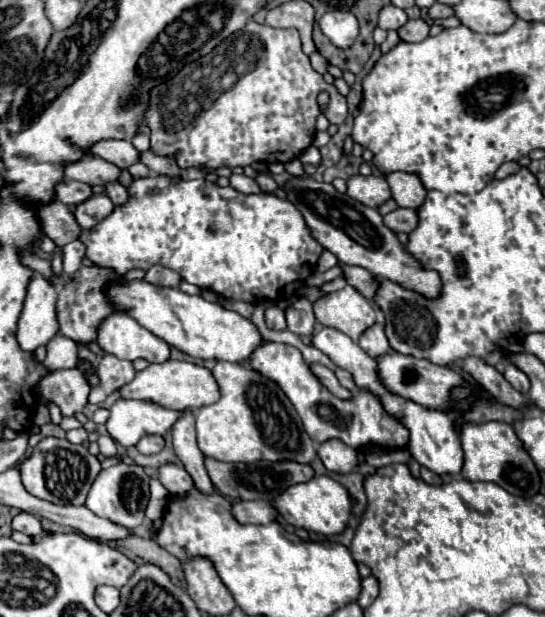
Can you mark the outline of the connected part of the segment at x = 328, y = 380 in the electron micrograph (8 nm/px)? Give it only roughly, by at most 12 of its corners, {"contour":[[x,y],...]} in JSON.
{"contour":[[321,363],[311,369],[335,397],[351,399],[353,393],[341,387],[335,373]]}

